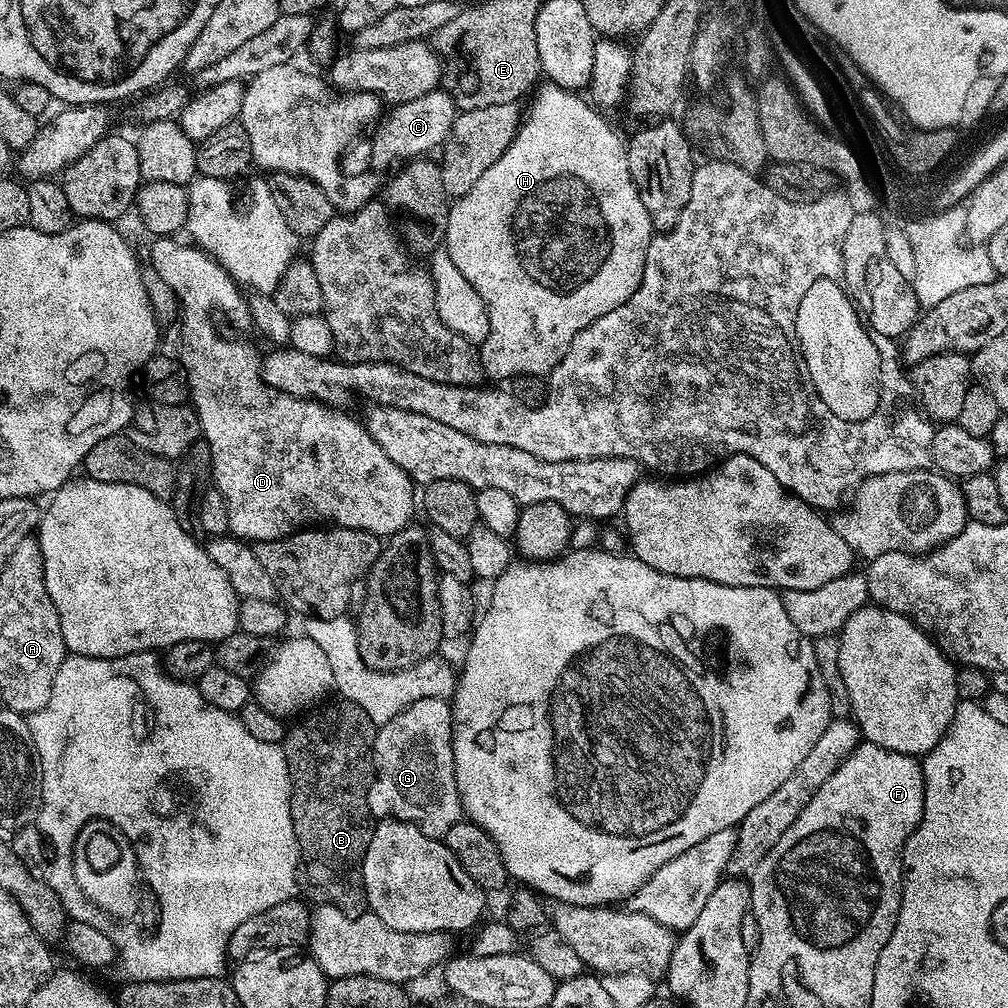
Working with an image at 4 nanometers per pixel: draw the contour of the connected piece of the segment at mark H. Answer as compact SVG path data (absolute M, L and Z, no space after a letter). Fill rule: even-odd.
M544 82L535 89L535 96L536 104L529 106L528 117L526 115L523 117L509 148L490 166L486 174L479 178L468 194L457 199L454 206L449 207L448 225L444 235L444 244L450 258L454 258L458 270L462 270L463 276L466 277L466 282L470 282L474 290L478 290L490 318L490 334L478 348L480 365L489 377L495 376L496 379L505 382L520 375L544 376L546 370L558 366L558 362L567 354L568 347L572 345L579 332L586 330L586 326L590 326L598 318L602 318L602 314L610 314L610 310L622 306L622 302L626 302L626 298L630 298L630 294L634 294L634 290L638 290L642 282L642 270L646 266L646 250L654 235L650 214L642 208L638 186L631 177L625 137L620 137L600 117L603 115L583 95L575 91Z

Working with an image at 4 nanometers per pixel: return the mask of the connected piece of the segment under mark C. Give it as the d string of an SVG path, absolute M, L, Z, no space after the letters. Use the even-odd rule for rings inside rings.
M448 90L428 92L424 96L414 98L414 102L395 105L389 112L392 113L389 116L387 113L371 133L373 169L388 168L395 160L407 162L425 154L432 154L432 151L435 153L451 134L458 115L456 98Z

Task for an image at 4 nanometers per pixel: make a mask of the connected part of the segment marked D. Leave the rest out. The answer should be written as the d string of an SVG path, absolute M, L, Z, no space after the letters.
M160 238L155 241L156 245L152 248L152 264L156 267L156 272L161 281L167 284L169 288L172 289L176 294L176 298L179 304L179 312L178 312L178 321L180 320L180 352L178 351L178 359L180 365L188 371L188 391L190 393L190 404L191 407L196 409L196 417L198 418L198 422L200 423L200 431L202 433L202 440L208 444L210 454L212 455L212 471L211 471L211 479L214 481L214 487L218 489L219 492L223 494L226 498L226 510L228 511L228 517L230 518L230 533L237 540L247 541L247 542L259 542L261 540L281 540L283 536L290 536L294 532L301 531L302 526L320 526L320 525L328 525L335 526L337 528L353 528L354 530L366 530L370 534L374 534L375 536L379 536L381 538L387 538L389 536L393 536L395 532L401 532L406 527L409 527L410 521L408 520L412 516L412 491L414 491L414 485L412 483L412 479L402 471L397 464L394 462L390 462L390 458L386 454L386 450L382 450L382 446L378 446L378 442L374 442L374 438L369 434L367 427L363 423L360 424L356 420L351 420L350 417L344 416L348 414L343 414L341 411L338 411L335 408L329 408L320 403L318 400L296 400L290 394L286 394L285 392L277 392L276 389L271 388L269 384L264 381L264 373L262 371L262 352L259 352L258 349L255 348L252 344L247 344L244 340L223 340L220 337L220 332L216 329L216 324L212 321L212 315L215 312L236 312L245 307L246 300L243 296L240 297L240 291L242 291L241 285L238 284L235 280L233 280L232 276L219 264L214 257L211 256L209 252L205 252L204 249L196 247L195 243L187 242L188 244L179 244L179 239L176 238Z

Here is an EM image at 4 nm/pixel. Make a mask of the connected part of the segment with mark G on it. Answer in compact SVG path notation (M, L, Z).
M422 698L413 704L406 706L404 710L396 717L391 718L385 724L379 725L376 741L374 742L374 750L372 751L372 763L374 765L374 775L372 784L368 788L368 805L372 811L373 817L391 818L394 820L405 820L414 826L418 826L418 830L422 830L422 834L443 838L450 830L450 826L454 826L462 819L462 809L460 807L460 795L458 794L458 782L454 774L454 746L452 745L452 706L447 699Z

